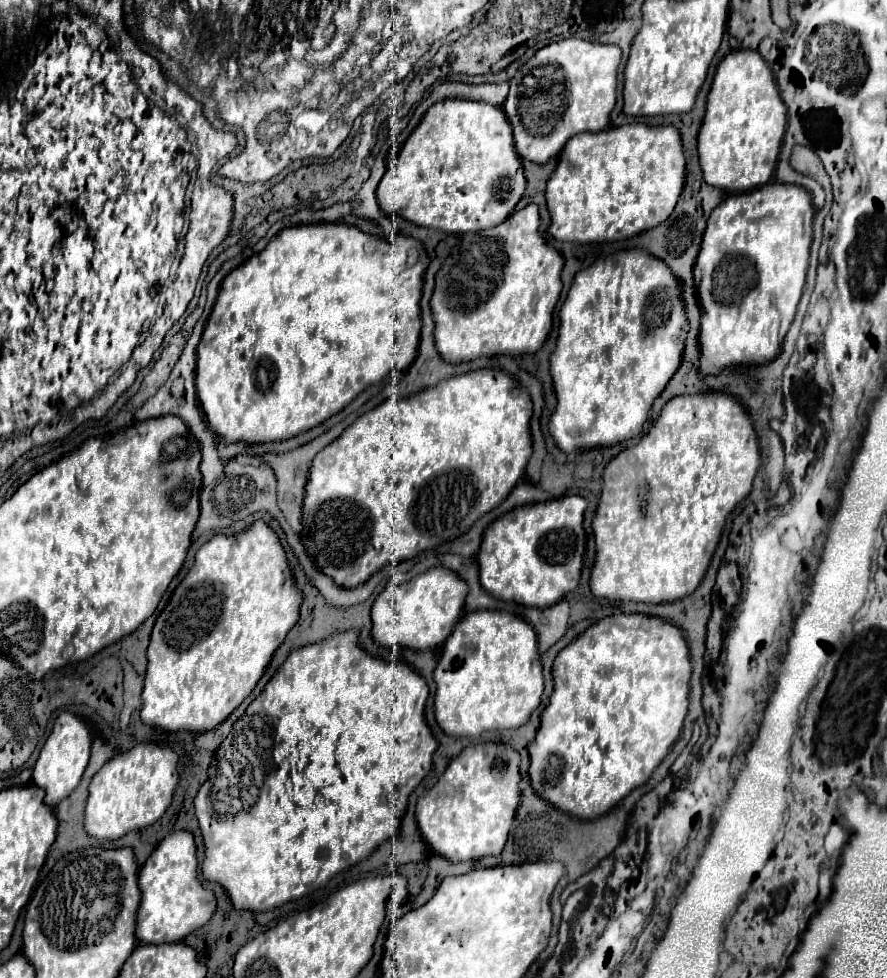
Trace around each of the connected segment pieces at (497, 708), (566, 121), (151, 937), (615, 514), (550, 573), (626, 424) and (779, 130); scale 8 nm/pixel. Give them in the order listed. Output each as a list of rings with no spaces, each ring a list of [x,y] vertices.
[[[472,611],[466,613],[458,625],[454,627],[450,639],[444,643],[444,651],[442,657],[438,661],[438,667],[434,671],[434,681],[438,685],[436,689],[436,701],[434,701],[434,713],[436,713],[436,721],[442,727],[442,731],[446,735],[460,735],[460,737],[476,737],[482,731],[490,731],[490,729],[518,729],[522,725],[528,723],[530,715],[540,707],[540,697],[544,693],[544,677],[542,677],[542,663],[540,663],[540,653],[538,653],[538,639],[534,635],[534,629],[530,627],[530,623],[526,623],[524,619],[506,613],[506,611]]]
[[[562,39],[526,61],[510,79],[510,93],[504,101],[504,113],[512,123],[518,155],[534,163],[546,163],[574,135],[606,129],[616,103],[620,59],[622,51],[616,45]]]
[[[174,831],[160,841],[160,845],[146,859],[138,875],[142,903],[136,917],[136,937],[140,939],[140,943],[176,943],[192,931],[204,927],[212,919],[216,911],[216,897],[212,891],[200,887],[196,871],[198,859],[192,833]]]
[[[724,391],[678,395],[670,399],[650,433],[634,447],[620,451],[604,469],[602,497],[592,521],[598,543],[590,589],[596,597],[634,603],[670,603],[690,595],[702,581],[730,511],[750,491],[762,457],[750,417]]]
[[[564,495],[544,503],[512,509],[484,531],[478,551],[480,583],[502,601],[526,607],[552,607],[580,583],[586,533],[584,511],[588,503],[580,495]]]
[[[624,249],[588,269],[576,273],[568,297],[560,309],[560,337],[550,357],[550,373],[556,391],[556,411],[550,419],[550,433],[562,451],[578,447],[614,445],[640,433],[654,399],[664,391],[682,363],[684,327],[688,323],[678,277],[654,259],[646,249]]]
[[[752,49],[730,51],[718,65],[698,135],[700,165],[706,183],[728,191],[766,185],[774,175],[784,133],[786,105],[766,59]]]

